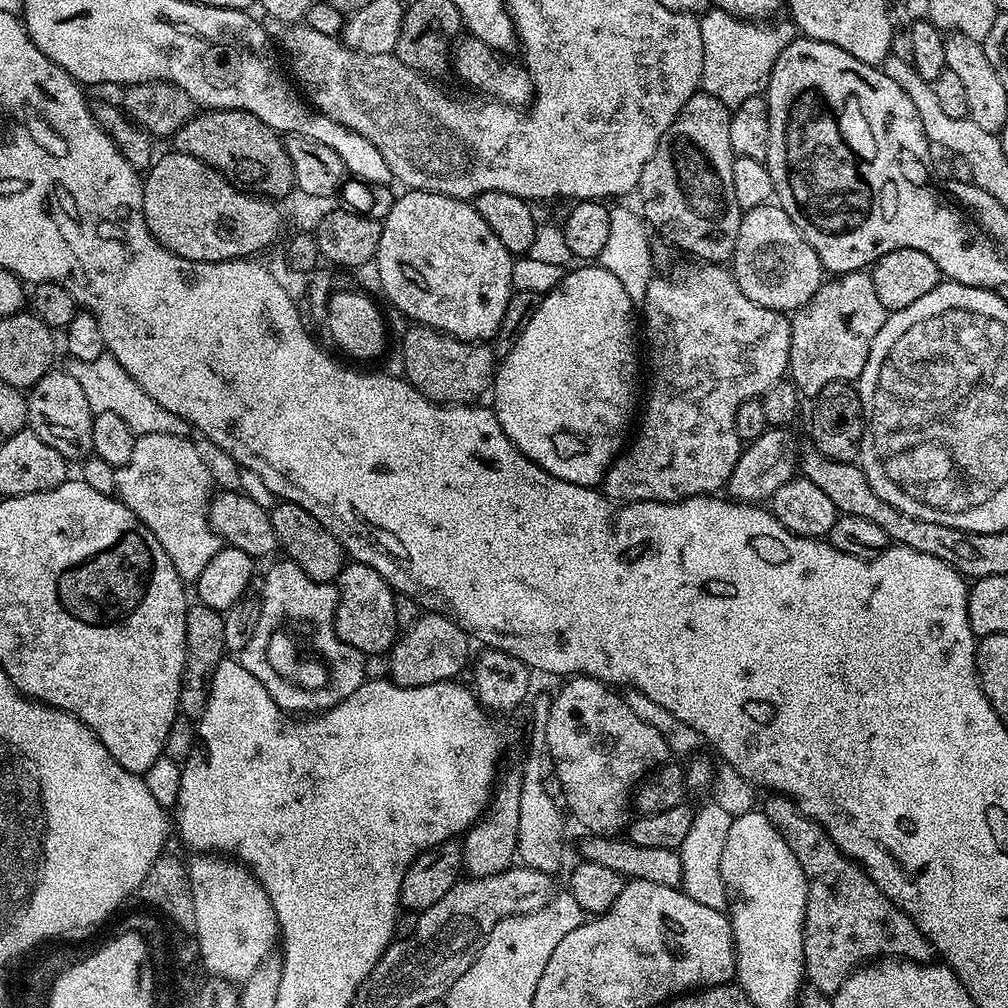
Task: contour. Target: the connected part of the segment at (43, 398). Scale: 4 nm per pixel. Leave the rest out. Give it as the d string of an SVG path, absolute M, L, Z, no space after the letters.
M53 370L39 380L27 393L28 422L27 427L46 446L54 446L58 454L62 454L69 462L83 461L93 455L94 426L90 402L86 402L86 394L82 386L78 386L78 378L74 378L67 370Z

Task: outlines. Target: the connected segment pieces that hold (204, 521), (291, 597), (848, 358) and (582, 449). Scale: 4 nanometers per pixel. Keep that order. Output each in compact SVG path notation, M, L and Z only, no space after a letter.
M137 436L130 462L116 469L115 495L162 542L181 580L195 582L221 550L218 533L208 525L208 505L214 495L212 472L188 436Z
M280 558L280 561L264 576L264 594L259 597L261 616L258 618L254 636L247 643L244 652L238 659L262 686L274 698L279 708L289 714L319 714L329 708L338 706L366 679L364 653L354 650L346 642L342 642L336 633L336 607L338 606L338 589L335 583L323 584L314 582L294 563L293 560Z
M861 270L837 275L821 284L814 298L791 313L790 319L790 380L801 397L815 398L827 384L859 381L872 340L884 325L886 310L878 302L871 275Z
M576 266L573 272L565 271L556 283L546 293L543 293L538 310L534 310L534 318L530 318L526 330L522 330L522 338L514 342L514 350L506 354L499 361L498 367L494 373L494 387L491 389L490 401L494 409L498 422L502 426L504 433L518 446L526 458L530 458L542 470L546 470L554 478L565 480L571 484L581 484L584 488L591 488L599 485L608 472L608 467L612 461L621 455L625 447L624 431L628 428L628 423L632 420L632 411L637 411L638 400L636 404L636 387L642 384L642 360L636 357L636 340L638 344L638 316L632 313L634 303L630 294L622 282L610 272L610 270L601 266Z

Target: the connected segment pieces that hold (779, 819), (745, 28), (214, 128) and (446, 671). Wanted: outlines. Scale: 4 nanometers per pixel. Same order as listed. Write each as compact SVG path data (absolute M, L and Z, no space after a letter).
M779 794L769 797L762 805L764 816L776 827L778 834L782 834L786 846L794 850L794 858L798 858L798 866L802 866L808 879L808 901L804 919L804 975L807 983L819 992L834 994L844 985L846 978L865 962L872 962L877 958L931 961L934 956L932 944L920 933L912 918L897 904L890 902L890 898L883 896L860 865L844 856L838 846L834 846L822 825L817 820L811 820L790 797Z
M713 7L699 17L702 30L702 78L700 88L718 98L724 104L735 106L746 98L761 95L768 87L768 79L774 70L778 54L793 40L798 29L791 19L775 22L757 22L731 16L720 8Z
M233 108L201 111L176 132L174 143L179 151L188 152L220 172L232 184L259 197L279 198L293 191L296 183L295 170L281 133L249 112Z
M421 614L414 626L403 629L402 635L390 649L388 672L393 684L403 688L417 688L443 680L456 680L459 672L469 667L470 637L443 614Z

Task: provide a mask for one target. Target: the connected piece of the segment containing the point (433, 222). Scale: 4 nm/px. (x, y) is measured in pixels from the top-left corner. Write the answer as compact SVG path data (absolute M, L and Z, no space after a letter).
M408 190L403 193L405 196L397 195L393 204L390 206L389 213L384 216L380 225L380 241L378 250L374 257L376 264L376 276L380 279L380 284L384 287L384 292L388 295L388 300L400 312L406 315L420 326L436 328L439 332L446 332L449 336L455 336L458 340L471 340L473 342L488 342L495 337L498 326L506 314L506 306L510 298L514 295L512 286L512 265L514 263L513 253L502 246L498 234L486 226L482 214L467 200L455 200L453 196L443 196L437 192L418 192Z

